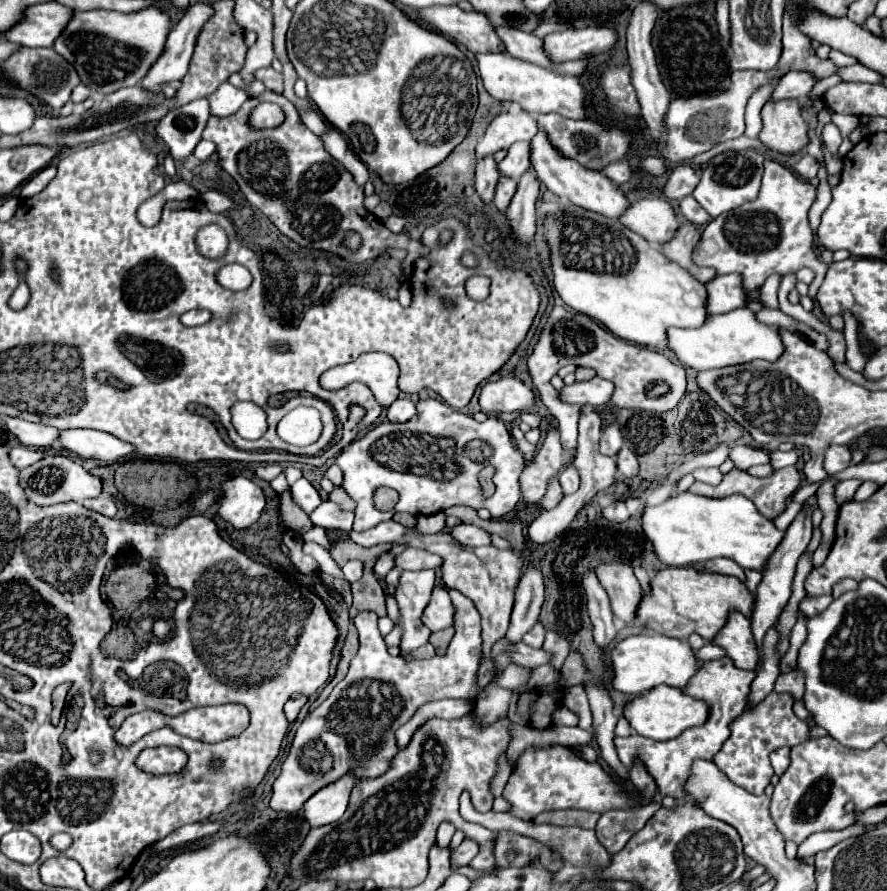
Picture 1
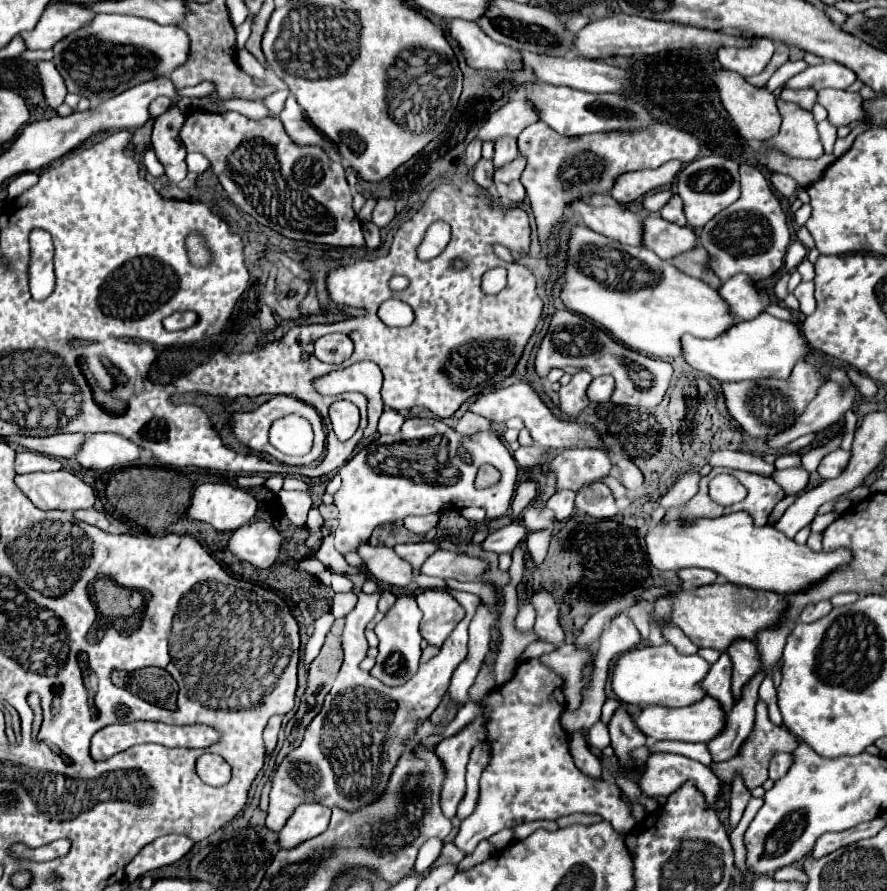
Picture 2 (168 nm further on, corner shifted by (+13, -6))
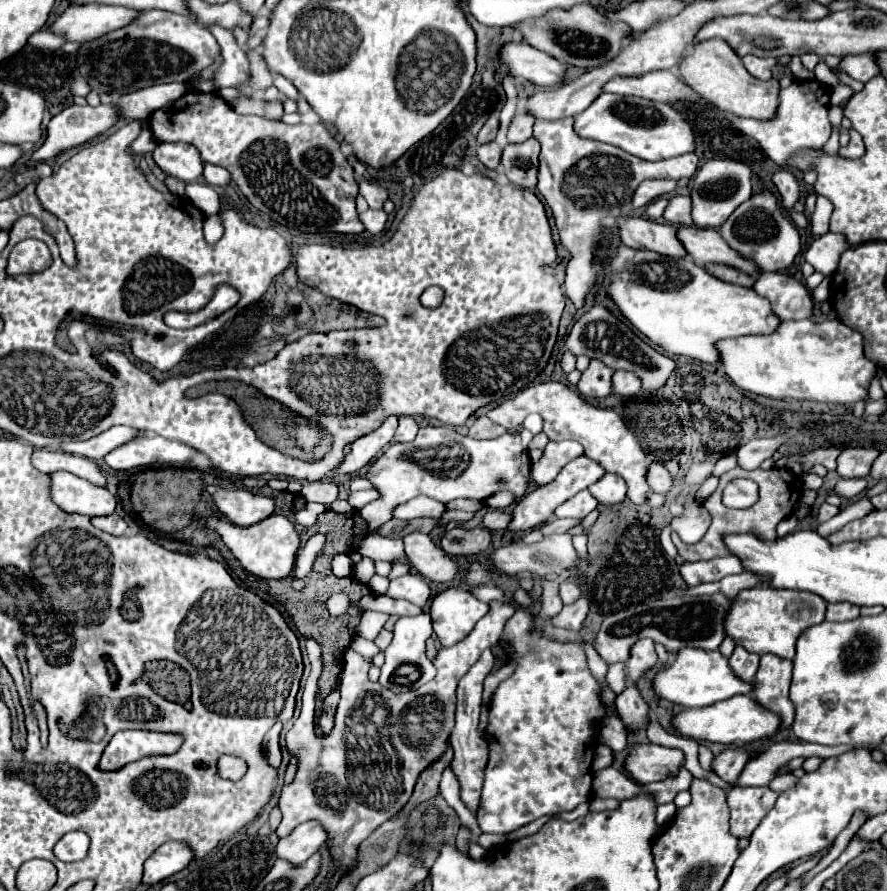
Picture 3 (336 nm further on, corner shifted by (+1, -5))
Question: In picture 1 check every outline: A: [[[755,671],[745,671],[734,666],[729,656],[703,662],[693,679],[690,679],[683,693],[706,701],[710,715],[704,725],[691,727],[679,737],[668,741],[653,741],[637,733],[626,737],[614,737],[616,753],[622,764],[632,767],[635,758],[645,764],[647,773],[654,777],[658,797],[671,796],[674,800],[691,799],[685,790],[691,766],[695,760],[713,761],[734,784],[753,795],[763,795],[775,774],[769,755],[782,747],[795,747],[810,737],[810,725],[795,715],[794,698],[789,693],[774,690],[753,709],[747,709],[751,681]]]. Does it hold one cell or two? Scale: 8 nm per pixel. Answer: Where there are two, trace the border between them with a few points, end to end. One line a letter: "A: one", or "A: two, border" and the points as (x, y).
A: two, border (747, 709), (729, 725), (730, 734), (713, 755), (713, 760)

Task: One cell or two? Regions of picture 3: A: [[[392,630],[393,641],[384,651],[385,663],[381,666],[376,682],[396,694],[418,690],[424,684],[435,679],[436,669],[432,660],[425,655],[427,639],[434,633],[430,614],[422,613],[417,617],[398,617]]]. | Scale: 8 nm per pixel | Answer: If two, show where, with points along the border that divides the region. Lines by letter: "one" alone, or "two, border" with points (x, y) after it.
A: one

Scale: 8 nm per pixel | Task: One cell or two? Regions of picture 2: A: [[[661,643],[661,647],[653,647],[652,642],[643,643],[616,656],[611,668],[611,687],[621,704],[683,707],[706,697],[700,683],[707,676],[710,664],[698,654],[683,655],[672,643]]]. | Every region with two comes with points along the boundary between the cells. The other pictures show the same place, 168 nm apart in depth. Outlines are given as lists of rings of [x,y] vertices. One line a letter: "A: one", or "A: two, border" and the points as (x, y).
A: one

